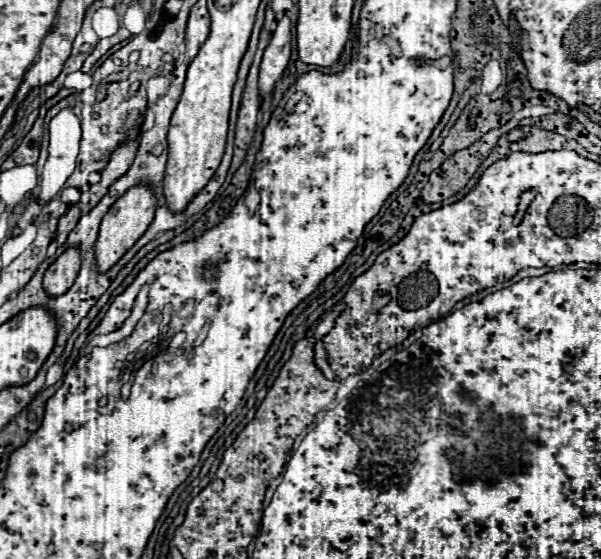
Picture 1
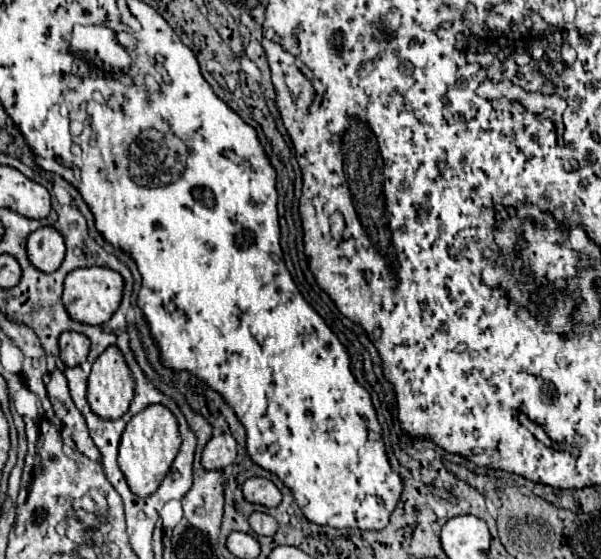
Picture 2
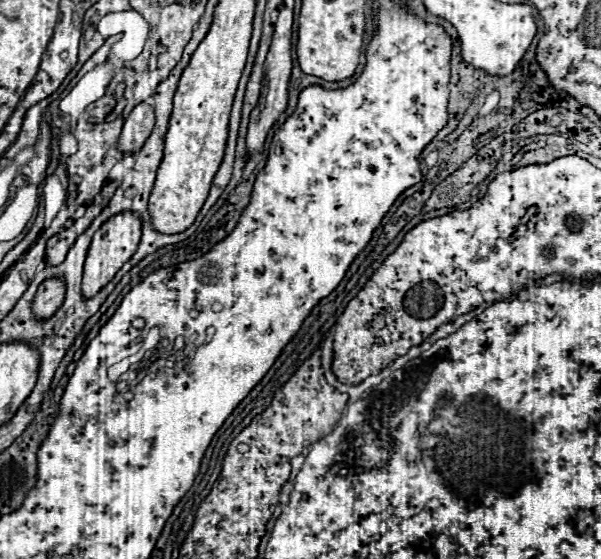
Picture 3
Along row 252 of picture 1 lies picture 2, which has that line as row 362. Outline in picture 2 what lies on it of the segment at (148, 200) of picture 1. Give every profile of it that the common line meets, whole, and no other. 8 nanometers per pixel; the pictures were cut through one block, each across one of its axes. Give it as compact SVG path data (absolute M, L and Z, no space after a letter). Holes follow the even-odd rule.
M110 346L92 366L86 400L92 412L104 420L118 420L134 398L134 380L120 350Z

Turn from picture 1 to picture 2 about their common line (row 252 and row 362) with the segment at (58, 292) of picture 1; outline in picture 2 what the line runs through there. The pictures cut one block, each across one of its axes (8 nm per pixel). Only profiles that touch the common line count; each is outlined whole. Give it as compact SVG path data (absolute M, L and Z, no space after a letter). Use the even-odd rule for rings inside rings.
M78 332L62 334L58 340L58 346L60 346L60 358L68 368L74 368L86 362L86 356L90 352L90 340Z

